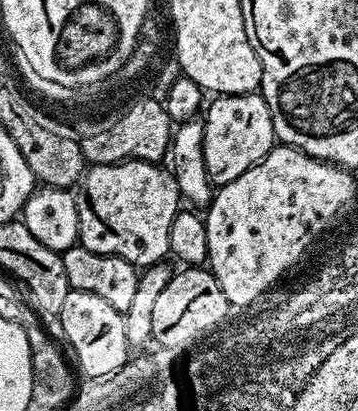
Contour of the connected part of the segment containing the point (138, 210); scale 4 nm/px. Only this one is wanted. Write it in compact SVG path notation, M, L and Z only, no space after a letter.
M124 159L121 163L86 168L81 180L83 192L78 192L79 243L85 249L102 255L116 255L129 261L137 269L154 267L168 258L169 229L173 229L173 217L181 210L181 196L177 181L166 166L146 163L143 159Z

